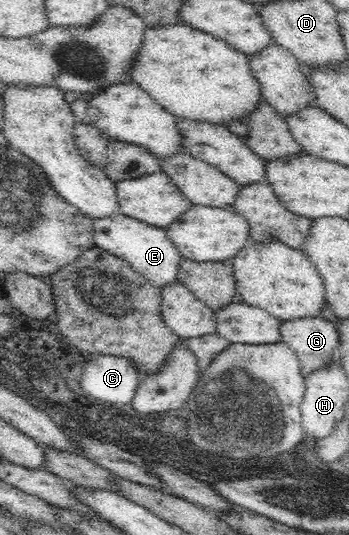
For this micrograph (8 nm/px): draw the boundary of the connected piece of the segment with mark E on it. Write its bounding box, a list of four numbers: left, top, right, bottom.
[93,213,184,288]

